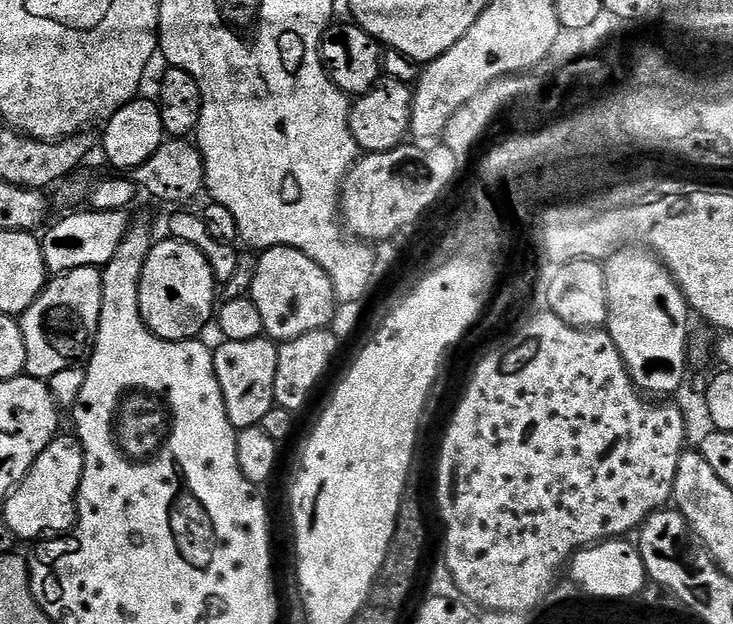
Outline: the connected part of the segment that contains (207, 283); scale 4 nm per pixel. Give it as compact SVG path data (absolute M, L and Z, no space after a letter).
M171 238L157 239L146 258L146 266L142 266L142 282L140 283L140 309L144 325L159 340L194 340L201 335L207 324L214 320L214 309L218 304L218 285L216 276L210 270L210 262L194 246L181 240Z

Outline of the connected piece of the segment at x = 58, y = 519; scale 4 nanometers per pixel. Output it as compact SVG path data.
M75 434L64 435L57 435L48 443L46 450L38 454L26 478L3 501L2 515L10 530L14 530L17 541L36 542L49 534L67 534L76 527L76 495L82 482L84 451L82 442Z

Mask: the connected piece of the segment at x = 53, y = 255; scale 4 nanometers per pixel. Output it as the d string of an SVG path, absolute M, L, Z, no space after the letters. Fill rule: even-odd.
M85 210L85 212L76 212L73 216L64 216L45 236L42 236L42 258L45 266L48 267L52 276L60 276L64 272L69 272L75 268L99 268L103 269L105 264L110 262L110 258L114 258L114 253L118 251L118 246L122 242L122 238L130 227L129 213L123 212L93 212Z

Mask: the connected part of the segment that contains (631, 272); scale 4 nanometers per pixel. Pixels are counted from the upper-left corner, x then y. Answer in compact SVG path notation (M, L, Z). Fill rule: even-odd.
M621 250L613 253L604 264L606 274L606 302L608 303L608 323L606 330L618 346L618 354L630 374L637 391L648 398L672 398L684 384L684 371L690 365L688 355L688 300L680 292L680 287L661 265L660 261L647 250L630 252Z

